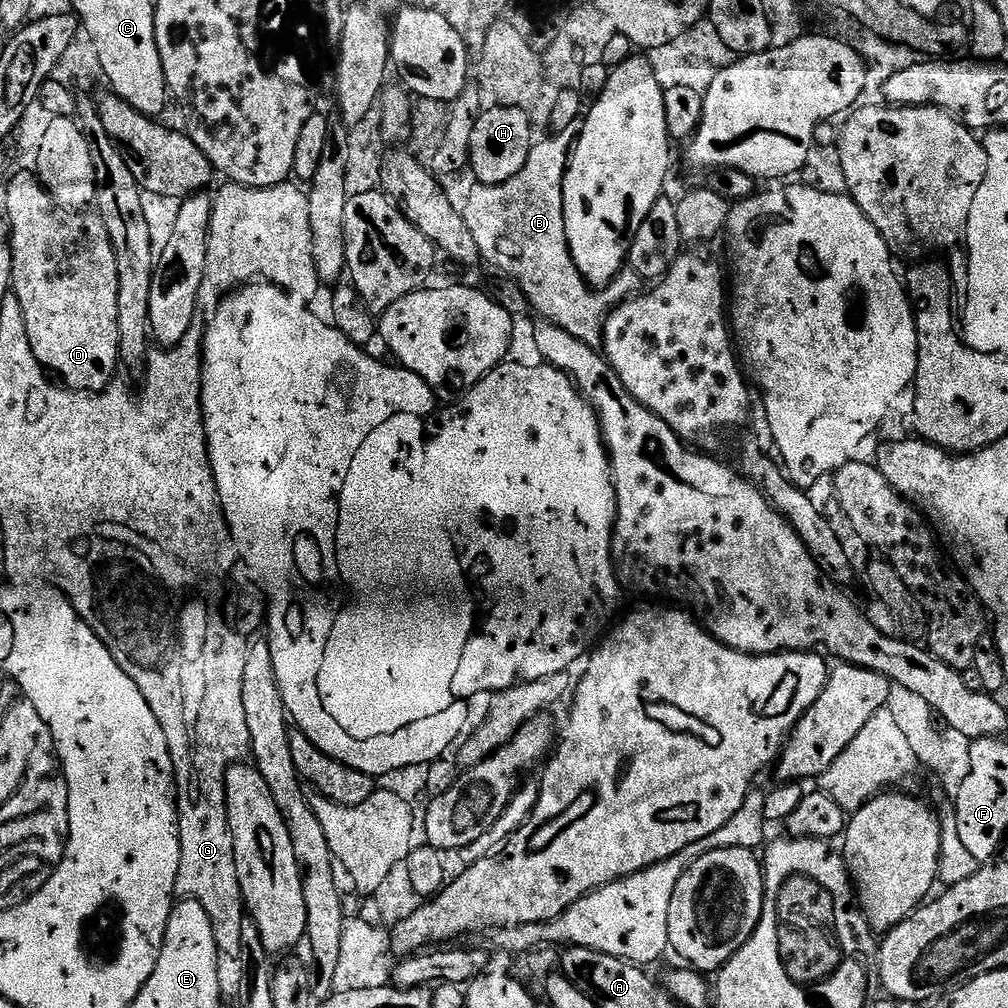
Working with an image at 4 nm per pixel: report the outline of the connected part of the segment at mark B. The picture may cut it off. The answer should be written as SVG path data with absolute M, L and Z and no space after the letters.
M568 124L564 132L552 136L549 140L533 143L530 154L526 158L526 166L501 184L477 183L470 192L464 213L466 226L470 226L470 234L474 234L474 242L478 242L480 259L486 265L493 264L498 271L509 280L515 280L528 296L528 303L535 313L547 323L566 330L572 337L586 342L591 348L599 349L603 345L603 326L613 307L624 303L627 299L643 291L644 279L630 266L623 266L613 280L600 291L585 283L576 264L572 261L570 246L567 244L566 226L563 220L563 186L564 175L567 174L570 153L577 139L578 128Z

